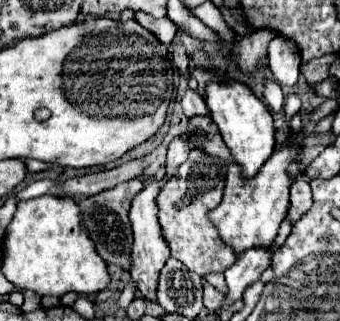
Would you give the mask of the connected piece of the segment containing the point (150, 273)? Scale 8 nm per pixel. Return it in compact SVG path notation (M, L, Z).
M150 182L146 184L134 198L132 198L132 208L130 208L130 224L132 224L132 234L134 234L134 244L130 252L130 276L136 284L136 288L142 292L144 298L156 300L156 282L158 274L164 266L164 262L170 256L168 244L164 242L160 234L160 224L158 224L158 204L156 196L160 194L162 182Z

